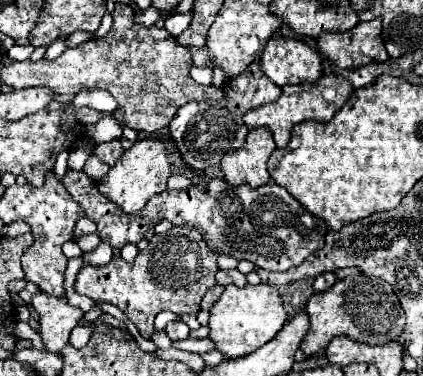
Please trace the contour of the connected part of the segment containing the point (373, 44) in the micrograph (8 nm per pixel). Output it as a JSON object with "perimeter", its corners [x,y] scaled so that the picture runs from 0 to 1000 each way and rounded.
{"perimeter":[[[901,51],[849,61],[816,88],[764,88],[745,109],[759,152],[801,184],[844,184],[920,157],[901,104]]]}

